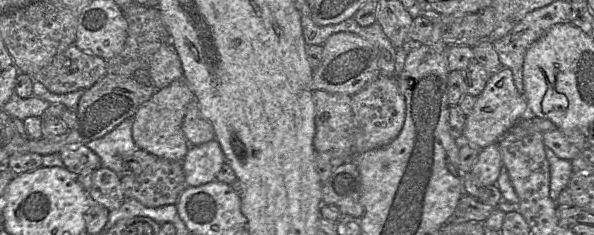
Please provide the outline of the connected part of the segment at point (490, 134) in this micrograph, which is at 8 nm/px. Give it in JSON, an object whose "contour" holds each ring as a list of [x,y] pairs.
{"contour":[[[503,67],[490,76],[483,91],[477,96],[472,111],[466,116],[462,142],[467,142],[479,149],[497,143],[527,113],[526,98],[518,92],[511,70]]]}

